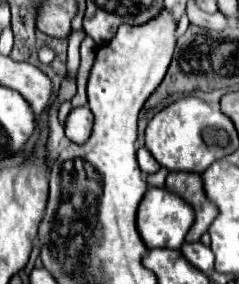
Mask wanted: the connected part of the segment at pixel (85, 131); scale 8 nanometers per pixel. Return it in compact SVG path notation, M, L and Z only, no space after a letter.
M76 107L66 119L66 137L74 143L84 143L92 133L94 115L90 107Z

